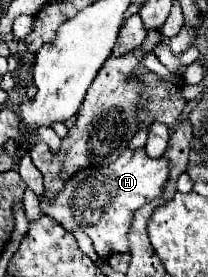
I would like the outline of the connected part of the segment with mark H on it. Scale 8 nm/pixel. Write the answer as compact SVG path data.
M126 148L122 156L110 166L100 170L86 168L86 172L72 176L72 180L64 184L56 200L42 200L40 206L44 214L56 218L68 232L80 228L92 240L96 254L100 258L108 258L118 252L128 252L128 228L134 210L142 208L148 200L160 196L166 178L168 162L164 158L152 160L142 148Z

